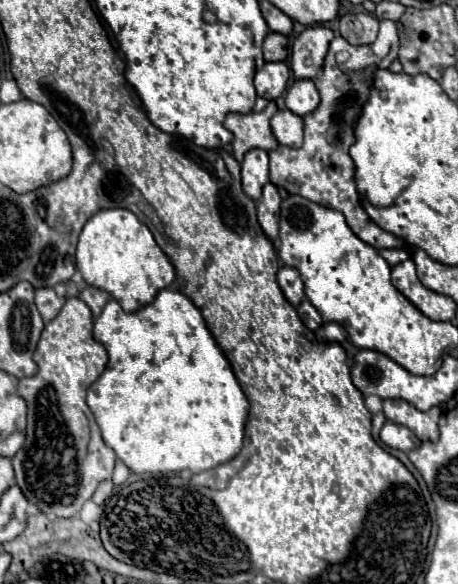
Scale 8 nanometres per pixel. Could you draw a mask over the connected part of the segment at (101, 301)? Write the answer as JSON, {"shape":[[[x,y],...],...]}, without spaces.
{"shape":[[[85,287],[79,293],[79,299],[89,305],[89,309],[93,311],[93,317],[99,317],[101,315],[101,309],[109,301],[109,293],[107,291],[101,291],[101,289],[95,289],[95,287]]]}

